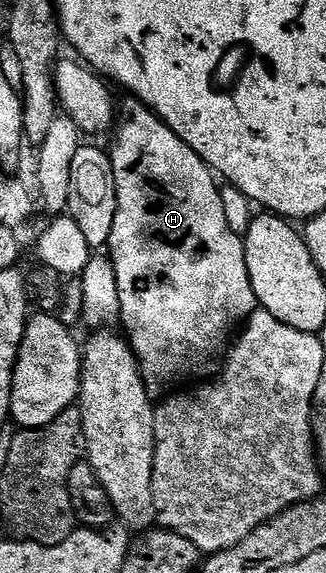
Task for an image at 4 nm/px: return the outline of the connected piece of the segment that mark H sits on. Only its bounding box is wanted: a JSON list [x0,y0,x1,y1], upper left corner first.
[108,98,259,394]

